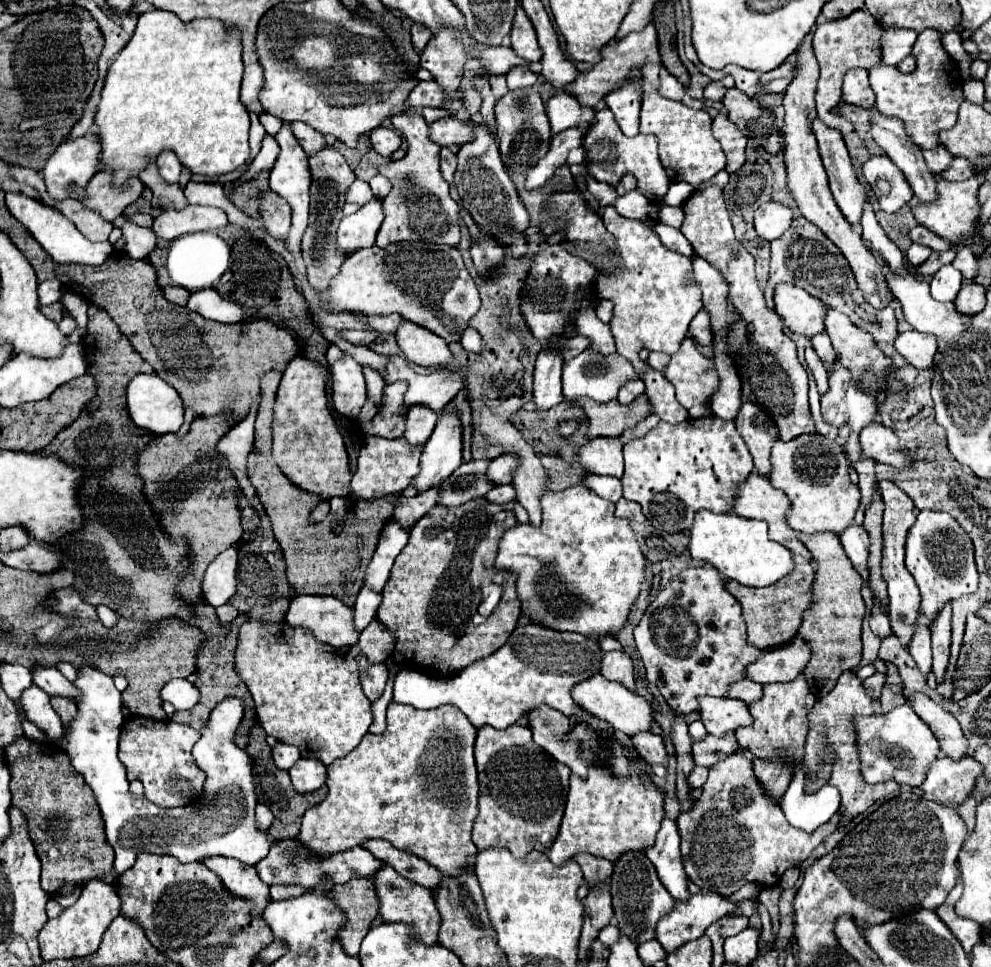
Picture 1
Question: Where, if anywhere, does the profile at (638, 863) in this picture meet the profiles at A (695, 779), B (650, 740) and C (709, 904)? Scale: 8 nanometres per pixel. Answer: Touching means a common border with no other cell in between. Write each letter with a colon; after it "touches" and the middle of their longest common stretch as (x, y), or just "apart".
A: apart
B: apart
C: touches (663, 917)

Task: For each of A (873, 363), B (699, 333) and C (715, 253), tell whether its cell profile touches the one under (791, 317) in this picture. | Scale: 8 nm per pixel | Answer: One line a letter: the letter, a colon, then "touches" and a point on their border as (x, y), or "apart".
A: touches (824, 319)
B: apart
C: touches (780, 317)

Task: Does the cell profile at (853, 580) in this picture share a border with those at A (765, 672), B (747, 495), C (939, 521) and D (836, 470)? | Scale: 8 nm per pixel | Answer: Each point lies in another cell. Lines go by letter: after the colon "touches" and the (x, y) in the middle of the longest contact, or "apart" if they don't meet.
A: touches (807, 650)
B: touches (806, 547)
C: apart
D: touches (818, 532)

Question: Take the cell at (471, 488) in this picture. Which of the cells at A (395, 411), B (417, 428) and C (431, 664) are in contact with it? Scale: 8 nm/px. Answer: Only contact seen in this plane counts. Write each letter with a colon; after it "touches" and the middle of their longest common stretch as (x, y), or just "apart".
A: apart
B: apart
C: touches (462, 504)

